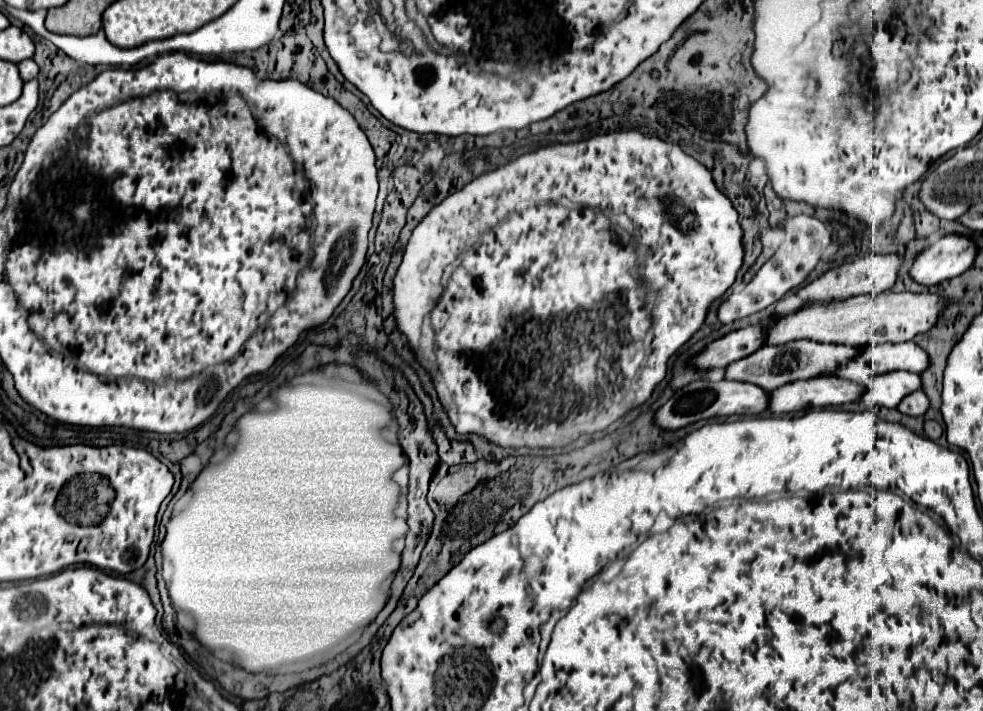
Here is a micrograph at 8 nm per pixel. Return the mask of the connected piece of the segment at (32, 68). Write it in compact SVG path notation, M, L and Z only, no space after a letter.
M22 60L18 64L18 68L20 68L20 76L22 76L24 82L28 82L28 80L38 76L38 64L34 60Z

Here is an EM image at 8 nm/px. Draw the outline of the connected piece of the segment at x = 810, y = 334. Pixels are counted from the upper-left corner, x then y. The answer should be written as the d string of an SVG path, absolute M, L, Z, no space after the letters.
M884 292L880 296L852 296L846 300L836 300L828 304L810 304L792 312L788 316L780 316L776 324L772 324L772 332L766 338L766 344L786 344L790 340L816 340L830 344L846 344L846 346L864 346L864 344L880 344L880 342L906 342L916 334L924 334L936 326L940 312L946 310L946 300L938 294L914 294L914 292Z

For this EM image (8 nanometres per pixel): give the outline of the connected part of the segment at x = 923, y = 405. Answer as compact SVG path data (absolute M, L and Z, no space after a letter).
M924 392L908 394L898 406L898 410L908 416L922 416L928 412L928 408L930 408L930 400L928 400L928 396L924 396Z

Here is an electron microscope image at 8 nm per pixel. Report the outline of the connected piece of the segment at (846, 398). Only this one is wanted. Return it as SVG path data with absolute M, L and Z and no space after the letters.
M818 376L790 382L770 394L770 412L788 414L808 408L840 406L864 396L864 386L840 376Z

